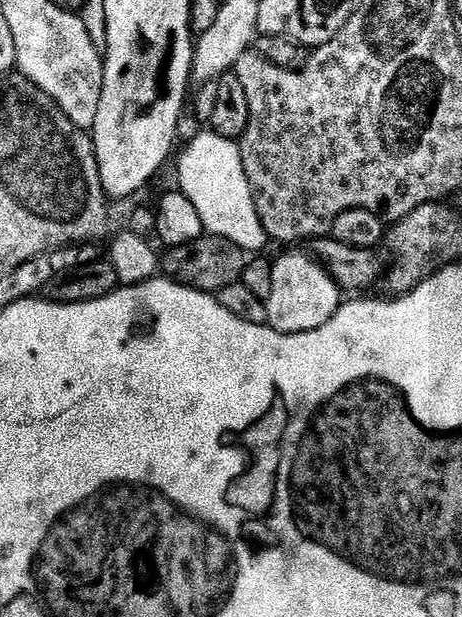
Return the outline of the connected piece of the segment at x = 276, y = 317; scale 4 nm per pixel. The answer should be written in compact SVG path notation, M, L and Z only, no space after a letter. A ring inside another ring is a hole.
M288 250L285 256L272 260L274 279L272 293L268 299L268 327L286 334L302 334L318 330L340 309L342 293L334 278L319 260L311 255Z

